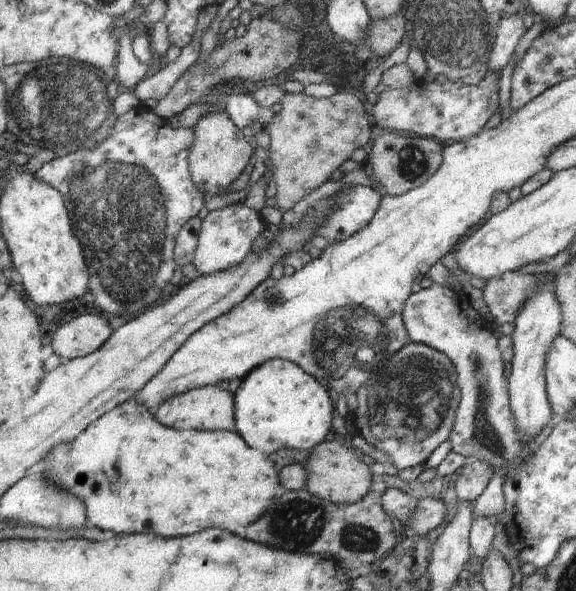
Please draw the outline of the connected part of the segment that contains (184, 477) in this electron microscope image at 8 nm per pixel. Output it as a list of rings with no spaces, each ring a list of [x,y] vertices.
[[[131,397],[128,401],[113,407],[108,413],[105,413],[101,418],[98,418],[93,424],[90,424],[81,434],[78,434],[72,441],[58,444],[49,451],[49,454],[42,463],[44,467],[44,475],[57,488],[65,489],[68,493],[79,497],[85,505],[89,524],[101,530],[113,530],[119,534],[133,534],[137,532],[153,532],[157,536],[165,536],[165,538],[177,538],[177,536],[187,536],[187,534],[195,534],[207,528],[218,528],[236,532],[237,528],[247,528],[253,524],[276,500],[277,496],[282,492],[282,486],[279,478],[281,470],[273,461],[269,460],[268,455],[261,450],[253,448],[245,444],[245,439],[241,438],[237,431],[231,432],[228,430],[218,430],[209,432],[199,432],[199,430],[183,429],[171,430],[171,428],[163,428],[159,421],[154,417],[153,413],[145,410],[144,407]]]

